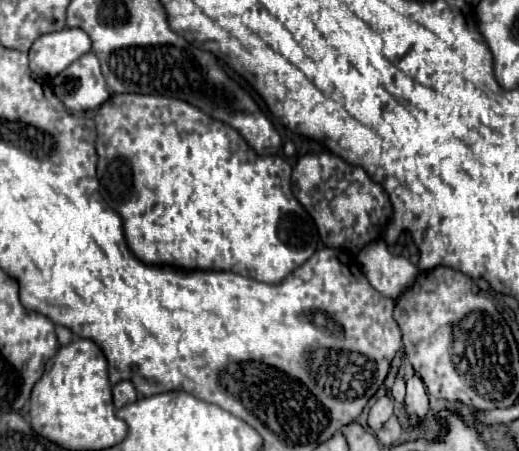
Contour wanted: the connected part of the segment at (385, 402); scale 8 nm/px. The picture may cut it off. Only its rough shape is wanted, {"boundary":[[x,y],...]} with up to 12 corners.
{"boundary":[[387,396],[371,406],[369,428],[379,432],[391,416],[393,402]]}

